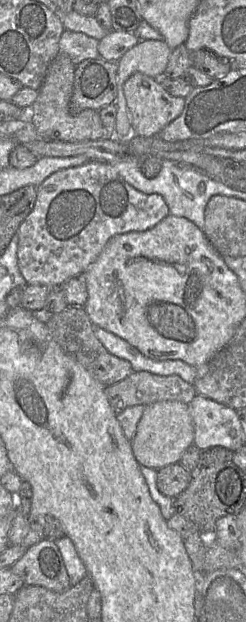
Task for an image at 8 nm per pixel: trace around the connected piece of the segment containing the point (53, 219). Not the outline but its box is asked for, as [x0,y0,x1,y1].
[17,160,169,288]

